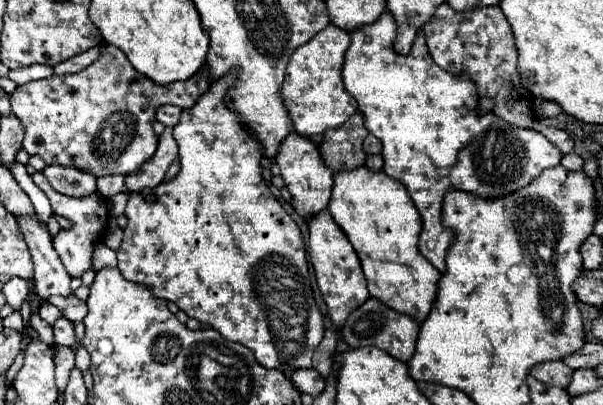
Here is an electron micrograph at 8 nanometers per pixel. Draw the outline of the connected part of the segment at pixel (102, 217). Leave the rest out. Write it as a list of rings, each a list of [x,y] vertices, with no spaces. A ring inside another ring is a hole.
[[[35,173],[33,175],[33,181],[49,197],[53,211],[57,215],[63,215],[65,219],[71,221],[71,227],[69,229],[61,229],[59,235],[53,239],[53,247],[55,247],[57,255],[61,257],[67,273],[71,277],[81,277],[85,271],[93,269],[93,247],[101,241],[101,237],[107,231],[107,221],[109,221],[109,205],[107,205],[107,199],[101,197],[99,193],[91,193],[87,197],[67,197],[67,195],[61,195],[61,193],[57,193],[49,185],[49,181],[45,179],[43,173]]]

